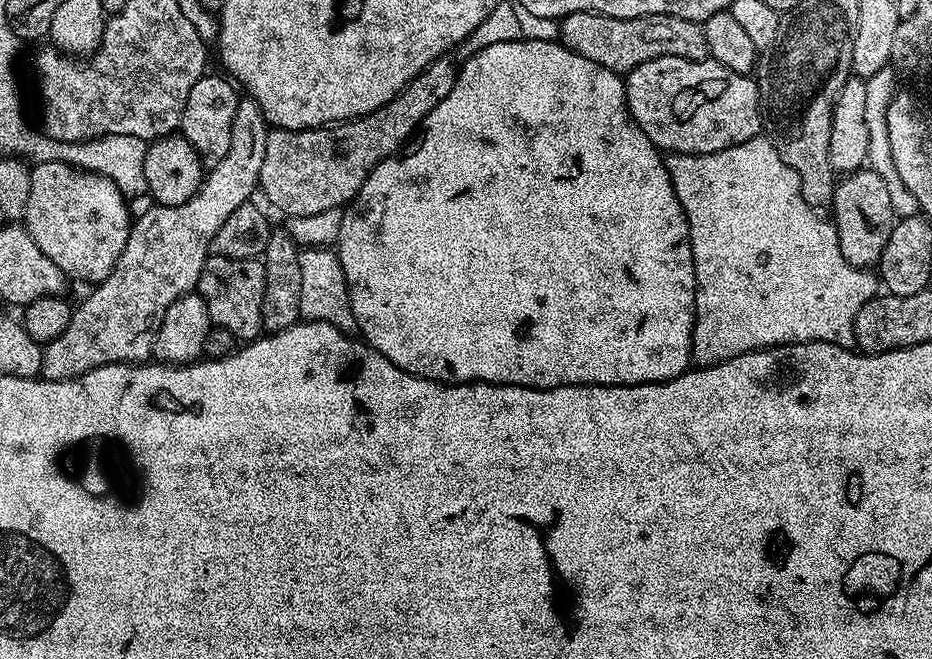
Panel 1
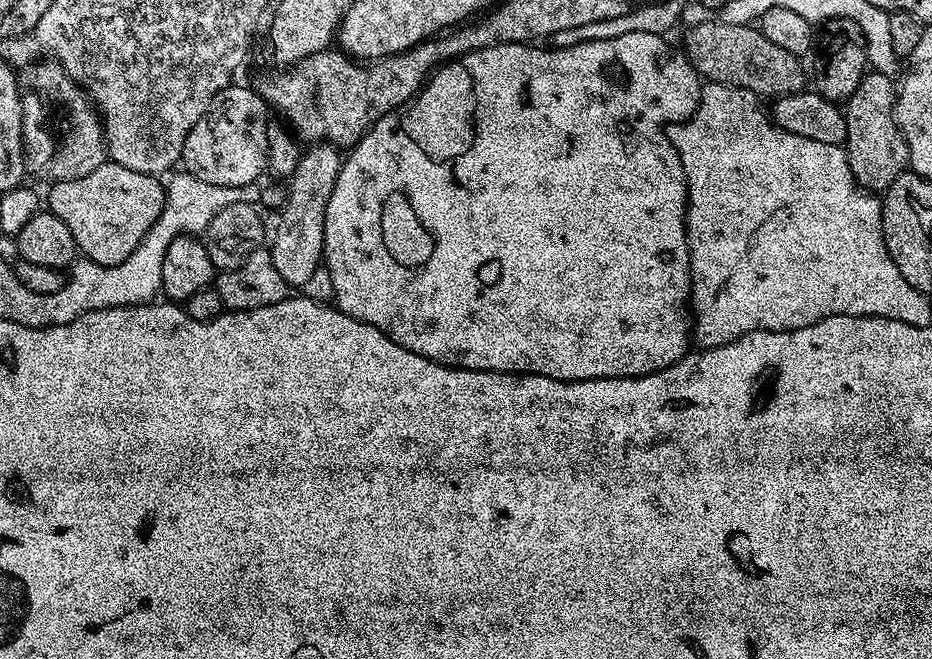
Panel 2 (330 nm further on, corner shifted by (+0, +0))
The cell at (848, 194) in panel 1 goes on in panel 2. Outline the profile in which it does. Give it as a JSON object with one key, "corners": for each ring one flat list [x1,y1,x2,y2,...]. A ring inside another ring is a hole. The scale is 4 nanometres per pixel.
{"corners":[[869,70,864,73,862,82,858,82,858,90,850,94,842,108,848,135,848,165,856,183,873,194,882,194,892,185,894,178,909,167,906,138,896,121,897,91,893,77,879,70]]}

